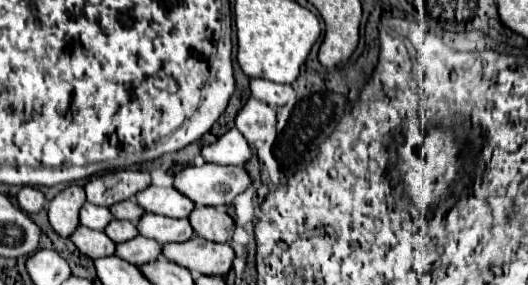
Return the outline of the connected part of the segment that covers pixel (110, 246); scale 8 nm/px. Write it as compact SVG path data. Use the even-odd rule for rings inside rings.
M78 226L78 230L70 236L70 240L78 246L80 252L84 252L90 258L102 258L112 256L116 252L116 242L106 236L102 230L92 230L86 226Z

